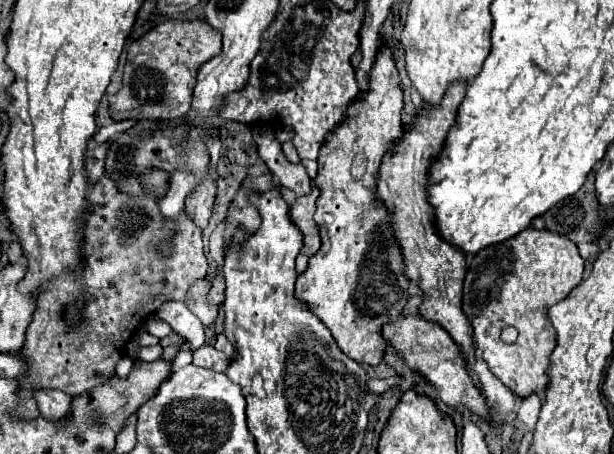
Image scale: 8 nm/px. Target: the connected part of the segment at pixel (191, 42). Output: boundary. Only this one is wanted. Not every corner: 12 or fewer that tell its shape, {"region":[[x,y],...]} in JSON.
{"region":[[204,20],[130,44],[112,120],[190,110],[198,68],[222,52]]}

